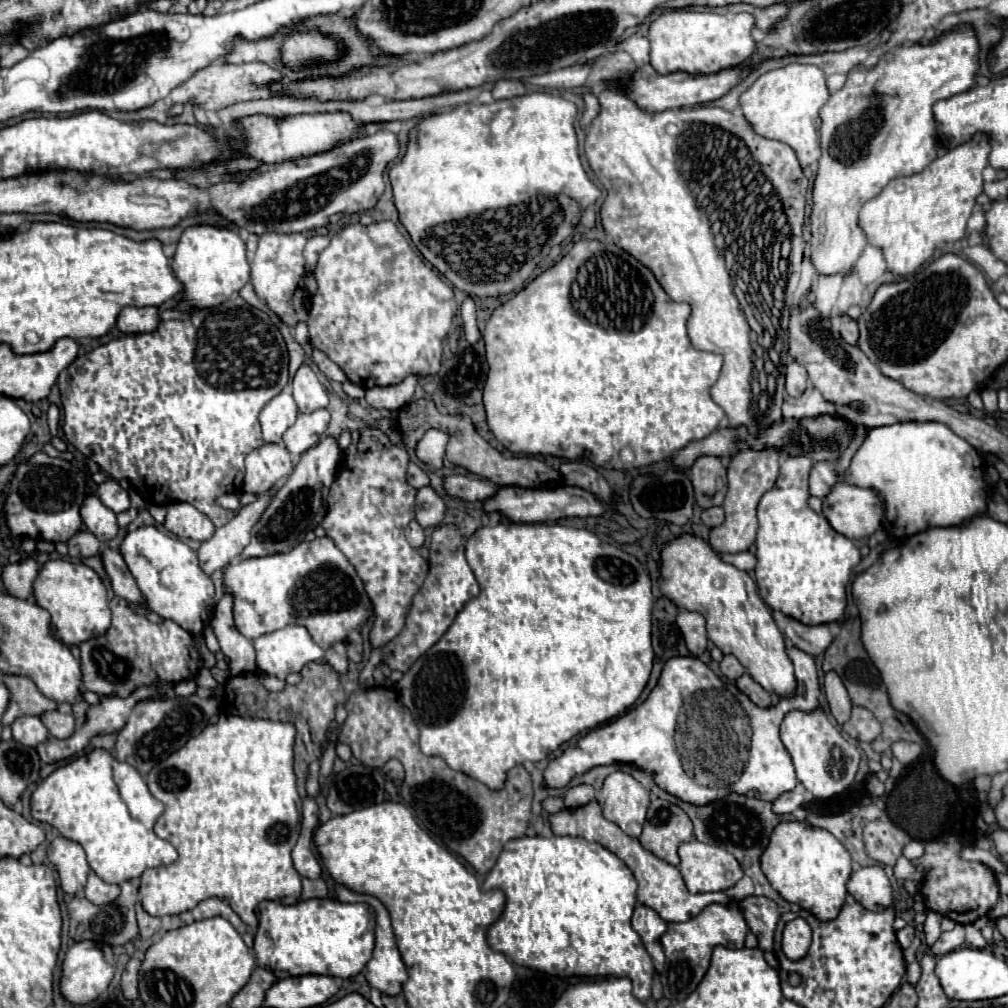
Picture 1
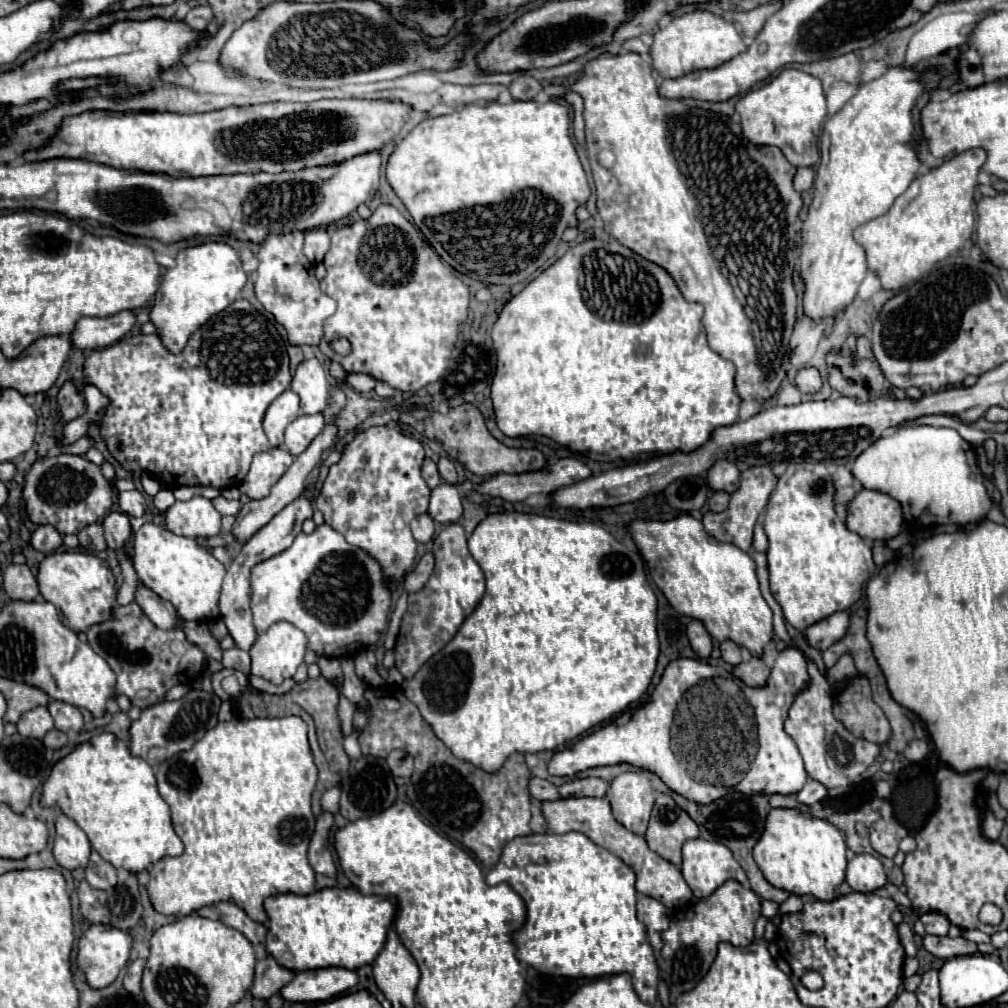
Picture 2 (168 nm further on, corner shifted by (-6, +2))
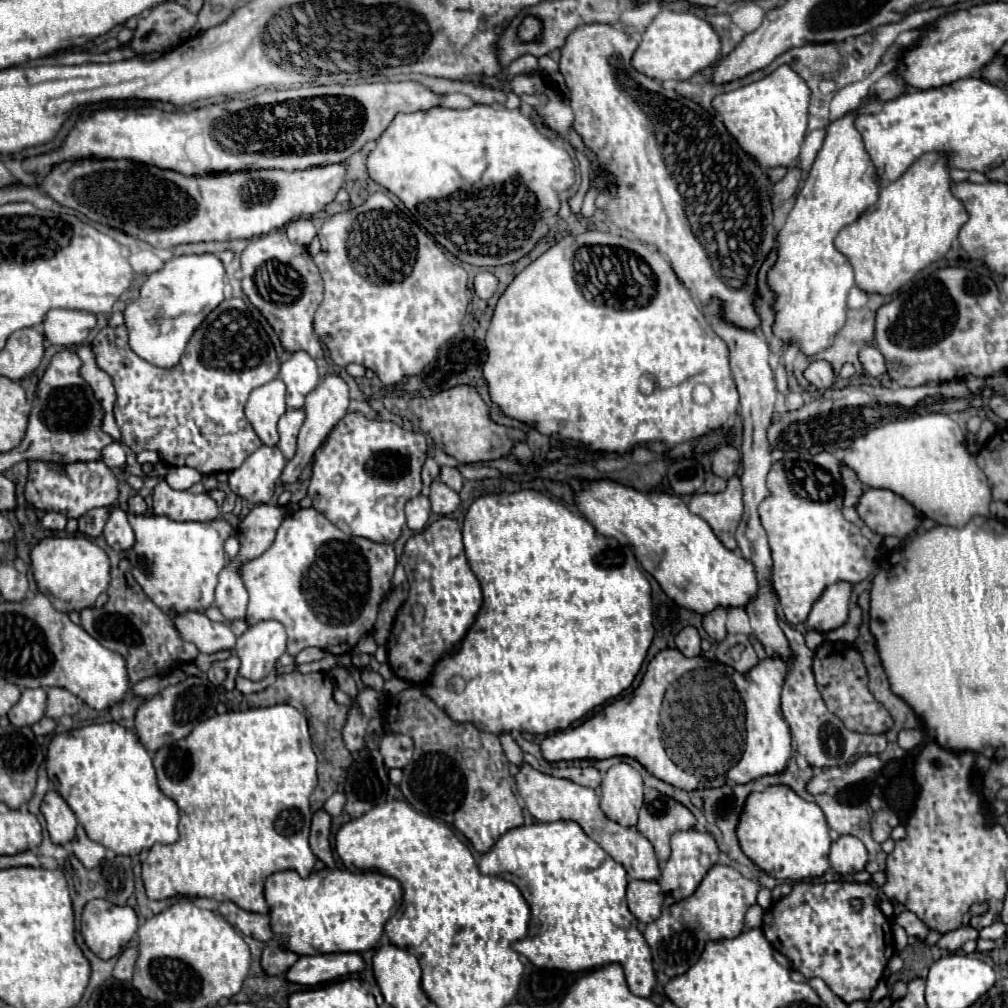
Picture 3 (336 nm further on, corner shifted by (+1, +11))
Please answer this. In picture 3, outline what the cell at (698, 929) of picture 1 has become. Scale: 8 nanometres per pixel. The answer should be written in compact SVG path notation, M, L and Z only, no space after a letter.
M714 865L688 899L672 901L662 907L660 919L648 923L644 939L648 941L654 957L656 969L664 971L668 977L686 973L700 957L706 941L720 941L738 937L744 931L744 915L756 903L756 893L760 885L746 879L728 865Z

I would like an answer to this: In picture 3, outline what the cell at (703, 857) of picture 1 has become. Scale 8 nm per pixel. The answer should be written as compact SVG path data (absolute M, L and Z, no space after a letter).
M696 829L674 833L672 839L670 839L670 845L672 845L672 855L670 855L666 867L662 869L662 875L660 875L658 883L660 883L664 893L668 893L676 901L680 901L680 899L690 897L696 891L696 887L700 885L700 881L708 873L708 869L718 863L718 853L720 851L718 851L716 841L712 839L710 833L700 833Z

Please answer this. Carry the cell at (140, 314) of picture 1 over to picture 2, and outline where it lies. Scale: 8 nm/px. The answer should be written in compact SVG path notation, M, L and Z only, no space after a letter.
M121 310L111 318L81 318L71 342L77 348L103 348L115 344L137 326L137 316L131 310Z

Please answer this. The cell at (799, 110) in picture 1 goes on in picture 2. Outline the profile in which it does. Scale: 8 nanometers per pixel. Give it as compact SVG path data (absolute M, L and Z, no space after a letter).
M785 68L769 84L747 92L735 106L741 114L741 128L753 144L773 144L783 150L793 166L815 166L815 138L827 116L827 102L821 80L795 68Z

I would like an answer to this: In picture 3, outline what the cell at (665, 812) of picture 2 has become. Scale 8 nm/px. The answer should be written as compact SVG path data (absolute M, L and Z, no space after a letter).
M648 789L644 795L644 805L638 817L638 831L644 835L660 861L664 865L670 857L670 837L676 831L688 831L696 823L696 817L678 801Z

